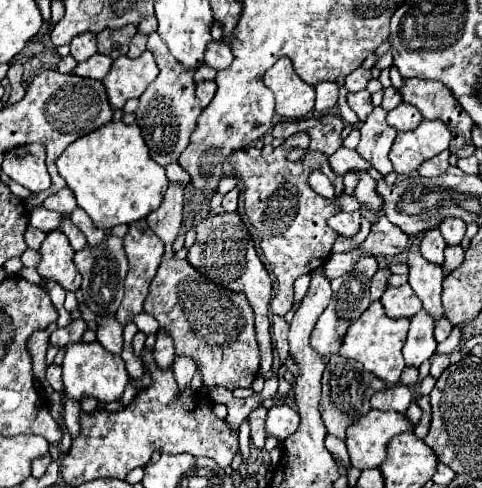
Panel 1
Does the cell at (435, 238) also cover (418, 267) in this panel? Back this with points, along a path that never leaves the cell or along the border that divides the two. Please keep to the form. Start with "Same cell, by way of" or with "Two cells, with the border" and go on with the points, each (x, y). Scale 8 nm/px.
Two cells, with the border (437, 227), (425, 235), (423, 242), (420, 244), (420, 252), (429, 263), (442, 266)

